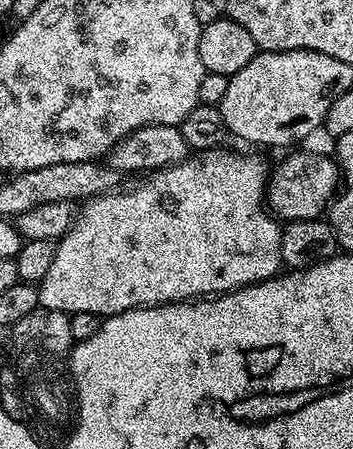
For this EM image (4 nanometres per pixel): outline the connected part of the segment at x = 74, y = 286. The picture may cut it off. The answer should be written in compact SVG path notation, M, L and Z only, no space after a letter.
M228 148L201 150L192 153L183 162L175 166L166 166L164 170L152 170L142 179L140 186L132 190L116 189L99 195L97 198L86 199L81 209L75 215L75 222L69 228L64 238L58 239L53 256L53 268L45 276L43 282L38 283L39 304L44 310L56 310L66 314L77 312L93 312L100 316L120 314L126 310L135 310L138 306L162 306L168 302L184 300L199 300L204 296L218 296L229 290L240 290L242 286L251 286L255 282L264 282L267 278L274 278L280 273L281 260L281 226L269 213L265 205L265 191L267 189L268 171L251 154L234 154Z

